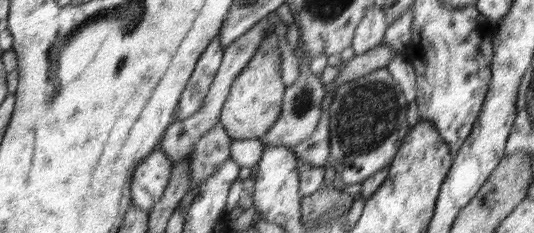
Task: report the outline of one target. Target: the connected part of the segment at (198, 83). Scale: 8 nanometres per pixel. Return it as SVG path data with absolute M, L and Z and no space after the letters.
M218 33L212 38L212 41L196 62L194 71L178 102L178 113L176 113L178 120L191 117L200 109L202 101L210 89L211 81L220 67L223 59L222 53L220 33Z

